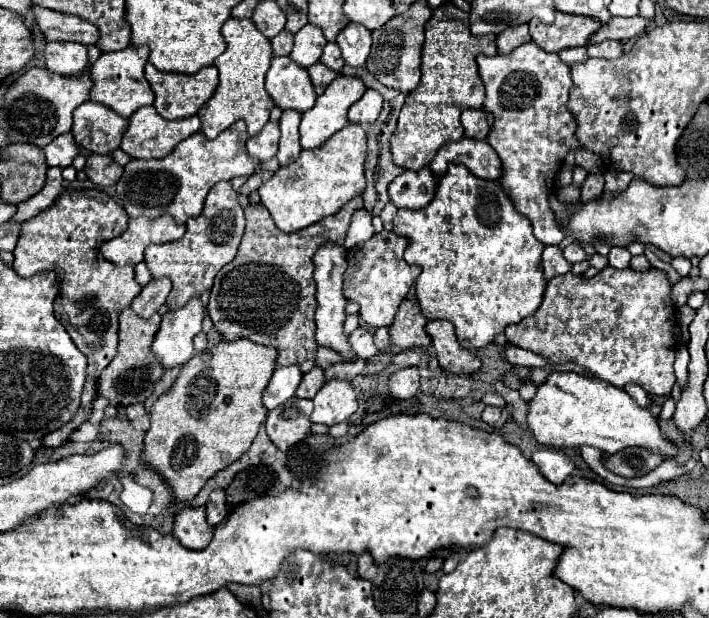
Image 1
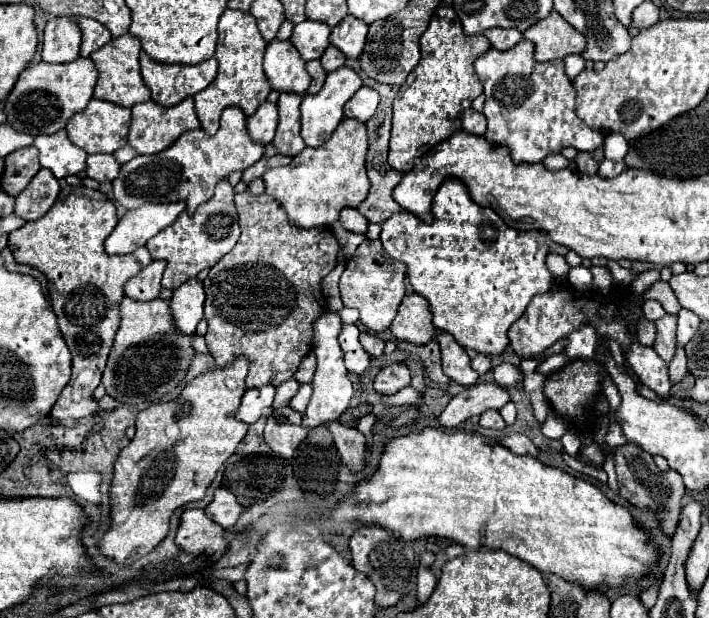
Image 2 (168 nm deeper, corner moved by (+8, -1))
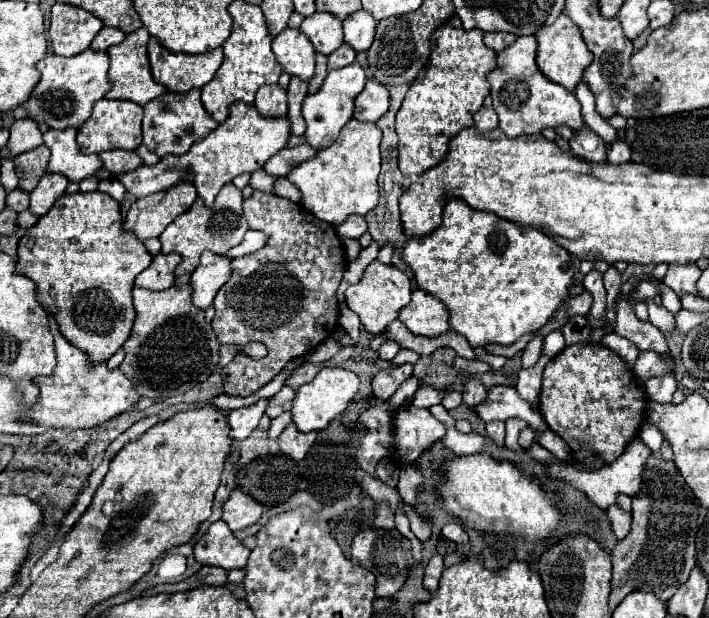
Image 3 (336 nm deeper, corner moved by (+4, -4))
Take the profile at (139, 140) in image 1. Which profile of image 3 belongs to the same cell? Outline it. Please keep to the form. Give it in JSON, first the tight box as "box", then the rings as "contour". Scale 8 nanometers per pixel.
{"box":[143,90,217,158],"contour":[[[189,90],[185,94],[169,94],[165,92],[163,96],[147,102],[143,106],[145,118],[143,118],[143,144],[157,154],[159,158],[169,156],[169,154],[185,154],[197,140],[203,140],[213,128],[217,128],[217,122],[205,112],[201,100],[199,100],[199,90]]]}

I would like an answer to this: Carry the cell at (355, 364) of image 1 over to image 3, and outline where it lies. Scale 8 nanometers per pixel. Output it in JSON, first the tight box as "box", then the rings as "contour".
{"box":[269,412,291,440],"contour":[[[283,412],[281,416],[273,418],[273,420],[271,420],[271,428],[269,428],[269,438],[275,440],[289,422],[291,422],[291,412]]]}

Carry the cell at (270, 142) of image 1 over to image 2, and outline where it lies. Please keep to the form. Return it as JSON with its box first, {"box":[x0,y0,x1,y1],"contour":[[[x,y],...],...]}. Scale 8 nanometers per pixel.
{"box":[247,101,277,143],"contour":[[[265,101],[257,107],[253,117],[247,119],[247,129],[255,141],[271,143],[277,129],[277,105],[271,101]]]}

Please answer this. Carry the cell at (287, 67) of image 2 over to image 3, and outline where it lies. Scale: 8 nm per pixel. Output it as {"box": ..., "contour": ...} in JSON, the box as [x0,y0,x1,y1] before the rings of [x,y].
{"box":[273,28,315,80],"contour":[[[285,28],[279,36],[273,38],[273,54],[279,66],[289,74],[301,80],[311,80],[315,70],[315,52],[309,40],[301,30]]]}

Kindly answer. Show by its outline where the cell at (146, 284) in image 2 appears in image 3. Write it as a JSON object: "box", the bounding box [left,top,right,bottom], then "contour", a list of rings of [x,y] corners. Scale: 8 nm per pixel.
{"box":[135,252,179,292],"contour":[[[175,252],[171,254],[157,254],[151,262],[151,266],[147,270],[143,270],[137,278],[135,278],[135,286],[137,288],[145,288],[151,292],[159,292],[159,290],[167,290],[173,286],[175,282],[175,266],[179,264],[179,256]]]}

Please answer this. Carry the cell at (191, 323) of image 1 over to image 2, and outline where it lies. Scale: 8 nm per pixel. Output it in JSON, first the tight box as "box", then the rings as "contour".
{"box":[171,277,205,335],"contour":[[[191,277],[189,281],[185,281],[185,285],[173,291],[171,313],[179,331],[183,331],[185,335],[195,333],[197,323],[203,319],[203,303],[205,291],[197,277]]]}

